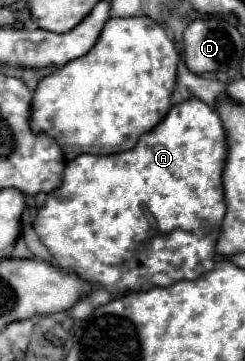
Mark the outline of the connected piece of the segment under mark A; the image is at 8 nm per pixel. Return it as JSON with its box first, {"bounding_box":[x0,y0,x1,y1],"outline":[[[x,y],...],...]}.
{"bounding_box":[35,99,227,291],"outline":[[[187,99],[173,105],[165,121],[145,133],[135,149],[113,155],[79,155],[63,171],[63,187],[47,195],[45,205],[35,217],[35,231],[51,251],[57,265],[75,271],[107,291],[147,291],[149,263],[151,287],[173,285],[175,281],[195,279],[213,269],[215,243],[225,217],[221,175],[227,161],[227,137],[221,117],[201,99]]]}

